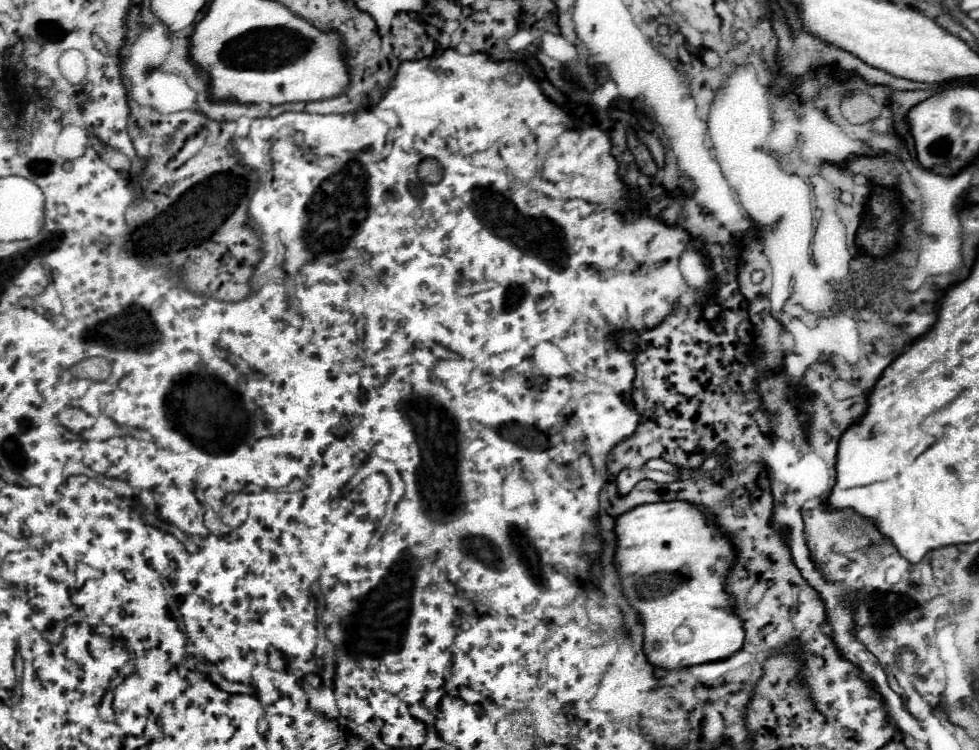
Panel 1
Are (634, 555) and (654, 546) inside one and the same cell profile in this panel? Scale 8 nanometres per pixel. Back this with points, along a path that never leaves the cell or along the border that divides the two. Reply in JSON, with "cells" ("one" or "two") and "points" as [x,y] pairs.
{"cells":"one","points":[[644,552]]}

